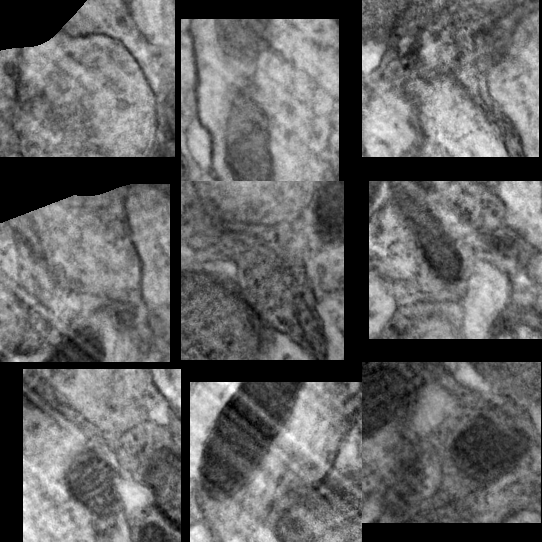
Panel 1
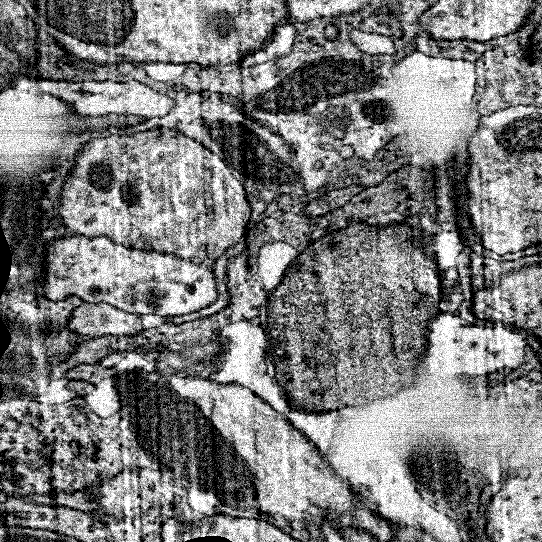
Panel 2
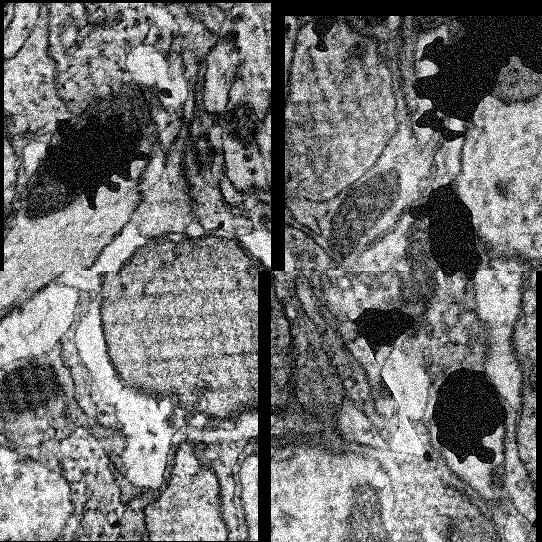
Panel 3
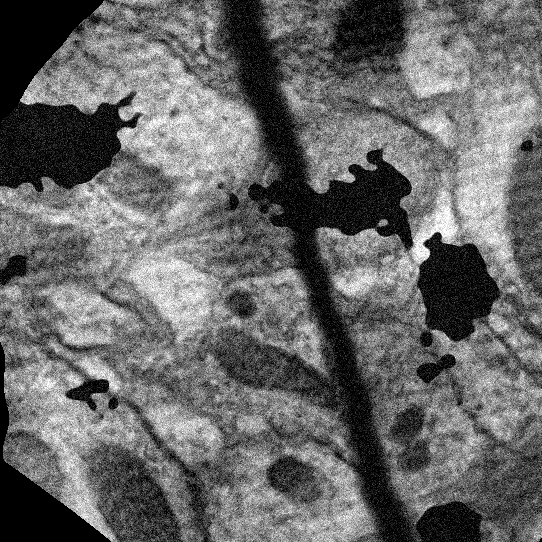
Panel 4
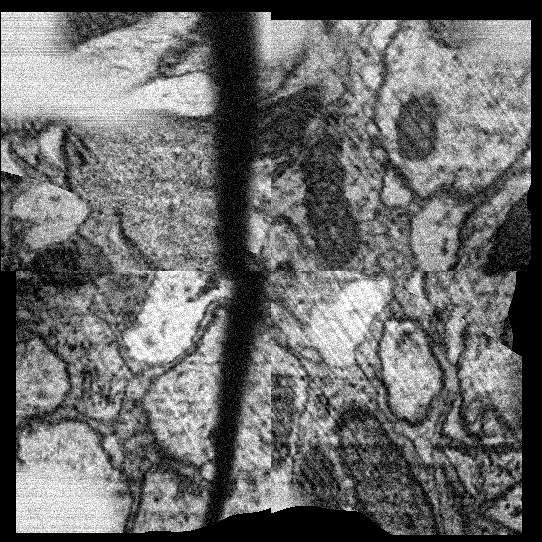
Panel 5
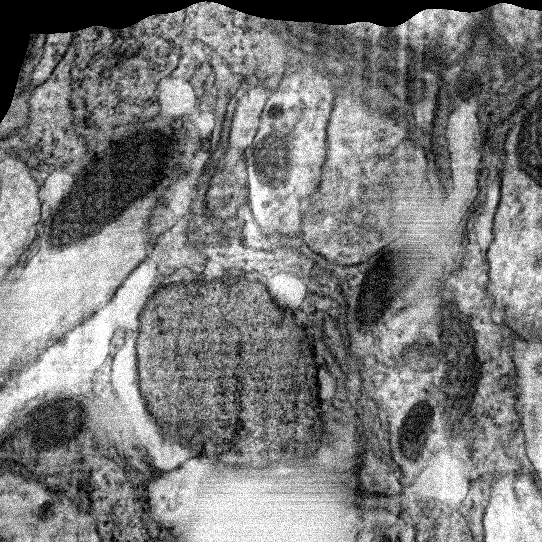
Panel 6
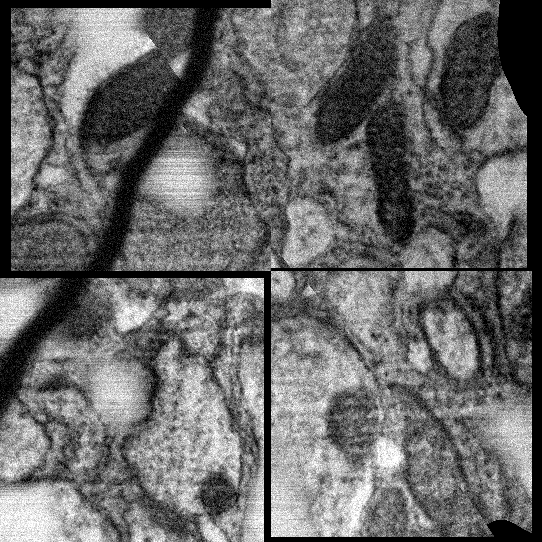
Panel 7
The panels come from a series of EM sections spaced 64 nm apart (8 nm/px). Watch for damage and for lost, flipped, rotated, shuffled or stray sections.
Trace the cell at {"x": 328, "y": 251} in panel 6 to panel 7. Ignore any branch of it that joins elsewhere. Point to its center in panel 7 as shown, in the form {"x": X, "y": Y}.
{"x": 284, "y": 16}

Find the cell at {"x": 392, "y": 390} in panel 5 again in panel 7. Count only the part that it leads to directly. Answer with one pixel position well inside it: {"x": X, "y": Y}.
{"x": 448, "y": 330}

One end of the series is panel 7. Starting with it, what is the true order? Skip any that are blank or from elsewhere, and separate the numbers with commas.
7, 1, 5, 4, 2, 3, 6

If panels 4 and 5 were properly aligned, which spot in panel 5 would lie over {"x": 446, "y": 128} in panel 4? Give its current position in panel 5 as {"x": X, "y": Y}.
{"x": 49, "y": 152}

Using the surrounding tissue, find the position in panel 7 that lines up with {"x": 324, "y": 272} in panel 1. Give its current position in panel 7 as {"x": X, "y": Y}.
{"x": 304, "y": 177}

